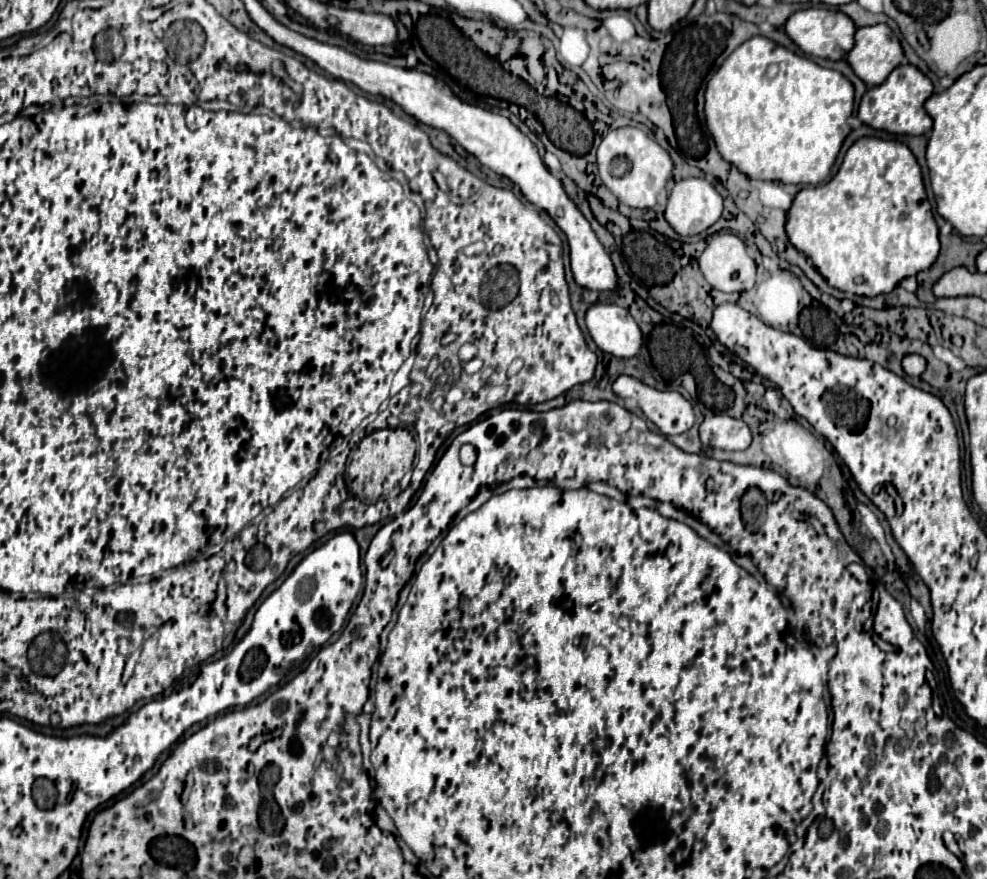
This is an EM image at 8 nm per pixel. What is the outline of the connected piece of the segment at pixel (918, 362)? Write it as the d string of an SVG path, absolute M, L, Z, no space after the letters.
M906 355L902 359L902 367L904 367L906 375L912 375L912 377L920 377L920 373L924 373L924 365L926 365L926 361L920 355Z

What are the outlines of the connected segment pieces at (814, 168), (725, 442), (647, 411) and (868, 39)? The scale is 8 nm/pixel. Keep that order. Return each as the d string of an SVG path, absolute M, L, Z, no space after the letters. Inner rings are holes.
M752 37L750 41L742 43L724 63L722 67L718 69L718 73L707 82L705 90L705 105L704 113L706 113L706 123L708 123L708 129L716 141L716 147L720 151L720 155L732 163L738 171L742 171L744 175L748 175L750 179L762 179L762 181L780 181L780 183L794 183L794 185L818 185L822 183L828 175L830 175L830 169L842 149L842 143L844 139L848 137L850 133L850 125L848 125L848 117L852 115L852 109L854 109L854 87L852 83L838 71L834 69L826 69L826 67L820 67L818 63L802 57L802 55L796 55L794 51L788 51L780 45L776 45L774 41L766 39L766 37Z
M724 413L706 415L698 431L702 445L724 451L744 451L752 441L748 425L742 419Z
M642 383L642 413L660 429L662 435L680 435L694 425L692 405L676 391L656 391Z
M880 23L856 31L856 45L846 61L868 87L876 87L904 61L904 51L894 31Z

